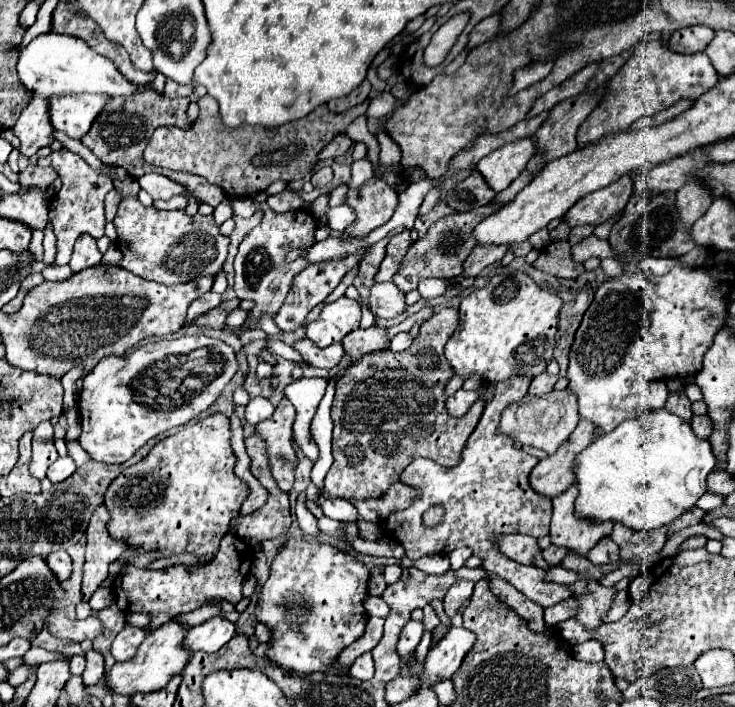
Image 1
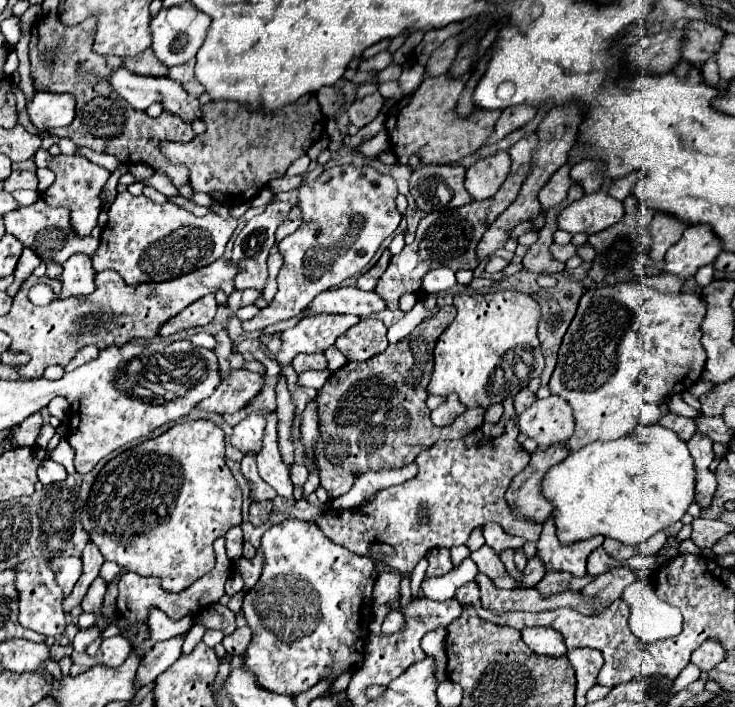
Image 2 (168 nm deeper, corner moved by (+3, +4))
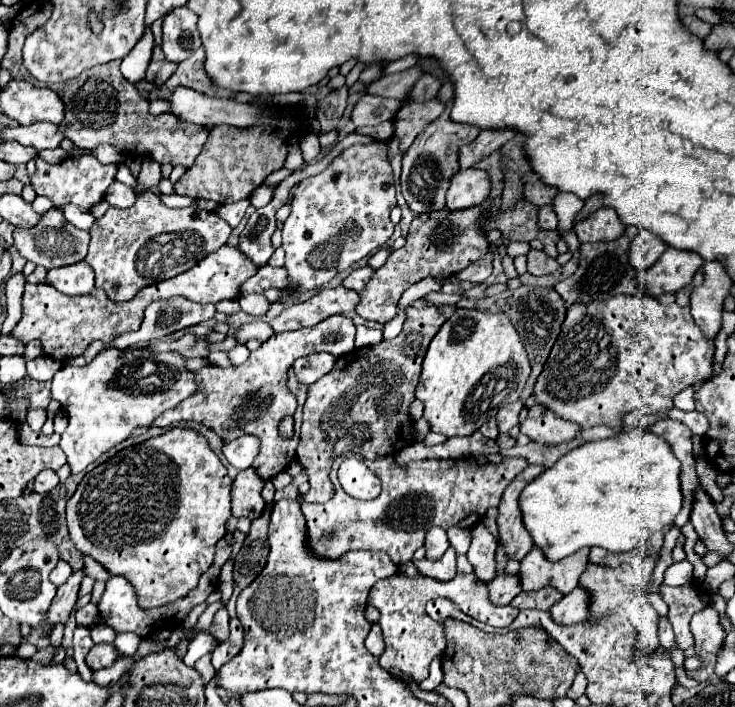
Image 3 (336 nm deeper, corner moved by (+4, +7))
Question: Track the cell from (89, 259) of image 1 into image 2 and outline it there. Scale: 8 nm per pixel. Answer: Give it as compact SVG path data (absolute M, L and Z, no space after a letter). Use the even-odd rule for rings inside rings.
M75 254L63 264L63 274L61 274L62 290L59 294L64 298L71 296L83 296L91 294L95 290L93 284L93 266L91 266L91 256L85 254Z

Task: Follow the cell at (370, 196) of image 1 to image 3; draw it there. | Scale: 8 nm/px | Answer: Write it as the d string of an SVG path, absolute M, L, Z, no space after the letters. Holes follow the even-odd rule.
M374 141L368 145L352 145L344 149L328 169L308 177L296 185L292 191L292 213L282 227L282 249L286 251L288 277L296 287L292 291L310 291L328 283L338 271L352 267L362 257L370 255L374 249L386 245L394 233L390 221L390 211L396 207L392 167L388 161L388 143Z

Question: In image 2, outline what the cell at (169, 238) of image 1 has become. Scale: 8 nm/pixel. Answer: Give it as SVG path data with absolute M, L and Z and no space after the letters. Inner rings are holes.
M121 192L109 208L107 230L103 230L99 250L91 258L93 268L97 272L101 272L105 268L117 270L127 284L173 280L173 278L179 278L183 274L193 272L195 268L203 268L203 266L213 264L215 260L219 260L223 256L223 250L225 250L235 226L237 226L235 218L225 220L219 214L209 214L209 216L197 218L195 214L191 214L185 208L179 208L173 202L155 204L155 202L147 200L145 196L133 196L131 192Z

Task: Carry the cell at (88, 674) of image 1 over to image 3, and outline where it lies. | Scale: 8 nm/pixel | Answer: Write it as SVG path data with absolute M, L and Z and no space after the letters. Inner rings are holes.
M90 601L86 607L82 609L76 609L76 621L78 625L84 625L84 627L92 627L94 623L98 623L100 615L98 615L98 607Z

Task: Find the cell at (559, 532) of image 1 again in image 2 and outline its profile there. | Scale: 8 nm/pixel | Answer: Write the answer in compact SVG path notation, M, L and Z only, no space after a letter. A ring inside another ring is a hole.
M549 516L537 542L537 554L545 562L547 570L565 570L573 576L583 576L587 556L601 544L603 536L593 536L593 540L581 540L581 544L561 544L553 528L553 516Z

